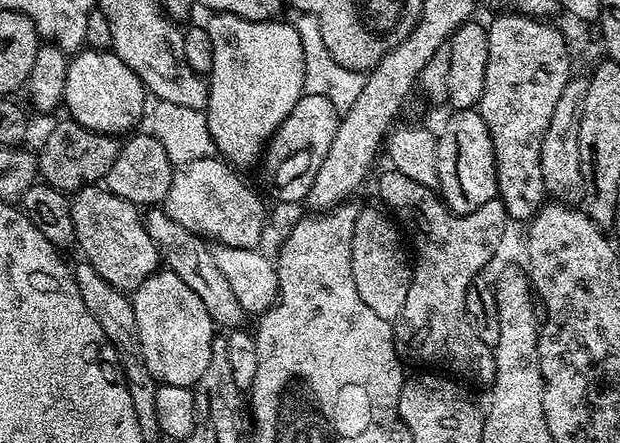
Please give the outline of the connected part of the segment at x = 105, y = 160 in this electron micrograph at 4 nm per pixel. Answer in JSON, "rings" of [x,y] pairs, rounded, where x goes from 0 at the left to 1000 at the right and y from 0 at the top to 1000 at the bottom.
{"rings":[[[95,273],[76,300],[69,330],[60,336],[60,391],[68,415],[84,418],[105,438],[123,436],[131,422],[165,411],[176,377],[189,361],[192,330],[190,307],[176,300],[158,300],[131,287],[121,273]]]}

